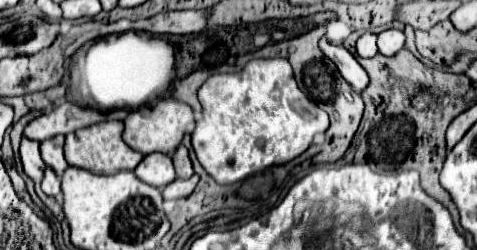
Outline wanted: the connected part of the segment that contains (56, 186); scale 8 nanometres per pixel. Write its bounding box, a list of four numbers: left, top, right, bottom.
[41,169,61,197]

